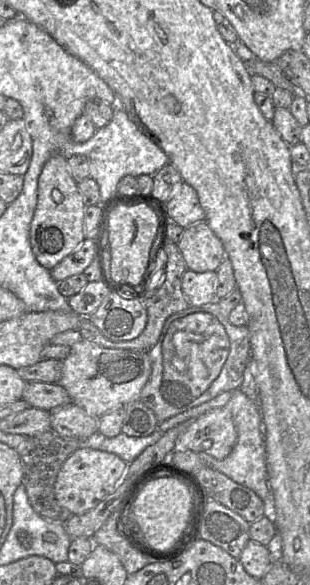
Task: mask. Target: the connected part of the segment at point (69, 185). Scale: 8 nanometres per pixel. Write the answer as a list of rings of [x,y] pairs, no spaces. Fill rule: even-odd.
[[[54,154],[44,164],[38,180],[38,200],[30,226],[30,244],[38,263],[48,270],[70,255],[86,238],[87,205],[67,161],[64,156]]]

